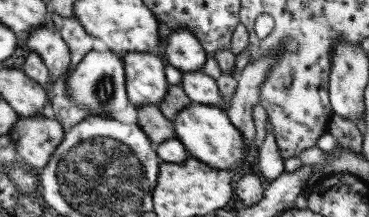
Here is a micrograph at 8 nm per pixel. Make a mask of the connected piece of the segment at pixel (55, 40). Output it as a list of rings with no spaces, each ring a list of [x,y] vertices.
[[[44,26],[28,32],[25,45],[30,51],[36,51],[53,78],[69,74],[70,55],[66,43],[55,30]]]

